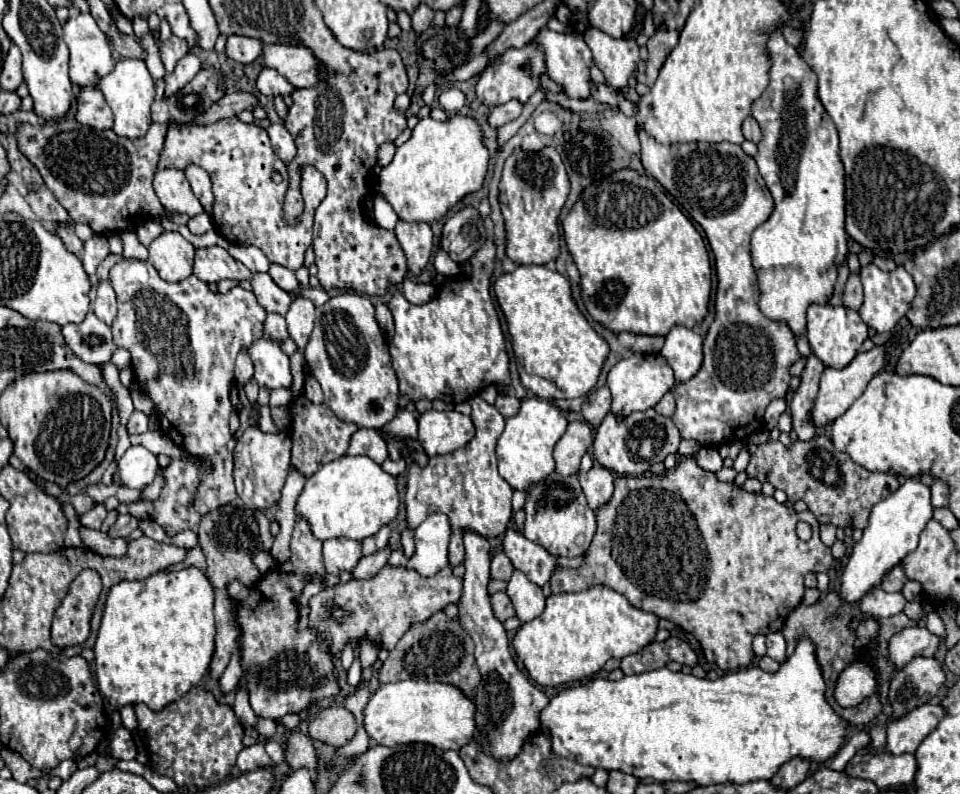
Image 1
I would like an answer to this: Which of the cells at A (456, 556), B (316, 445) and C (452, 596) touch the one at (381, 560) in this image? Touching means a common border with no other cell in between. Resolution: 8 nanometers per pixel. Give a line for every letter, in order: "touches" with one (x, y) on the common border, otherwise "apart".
A: apart
B: apart
C: touches (370, 577)

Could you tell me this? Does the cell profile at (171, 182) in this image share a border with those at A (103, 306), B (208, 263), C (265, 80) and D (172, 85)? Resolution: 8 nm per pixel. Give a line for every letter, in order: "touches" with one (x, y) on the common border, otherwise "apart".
A: apart
B: apart
C: apart
D: apart

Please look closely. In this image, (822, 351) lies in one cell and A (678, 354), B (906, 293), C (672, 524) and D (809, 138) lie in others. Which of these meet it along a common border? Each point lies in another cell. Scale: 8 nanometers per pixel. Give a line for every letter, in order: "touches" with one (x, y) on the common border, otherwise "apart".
A: apart
B: touches (862, 319)
C: apart
D: touches (806, 324)

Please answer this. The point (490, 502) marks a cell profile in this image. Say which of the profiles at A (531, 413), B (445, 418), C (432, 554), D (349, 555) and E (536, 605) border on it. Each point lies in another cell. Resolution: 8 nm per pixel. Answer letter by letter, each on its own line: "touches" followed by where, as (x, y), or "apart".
A: touches (496, 459)
B: touches (462, 445)
C: touches (437, 512)
D: apart
E: apart

